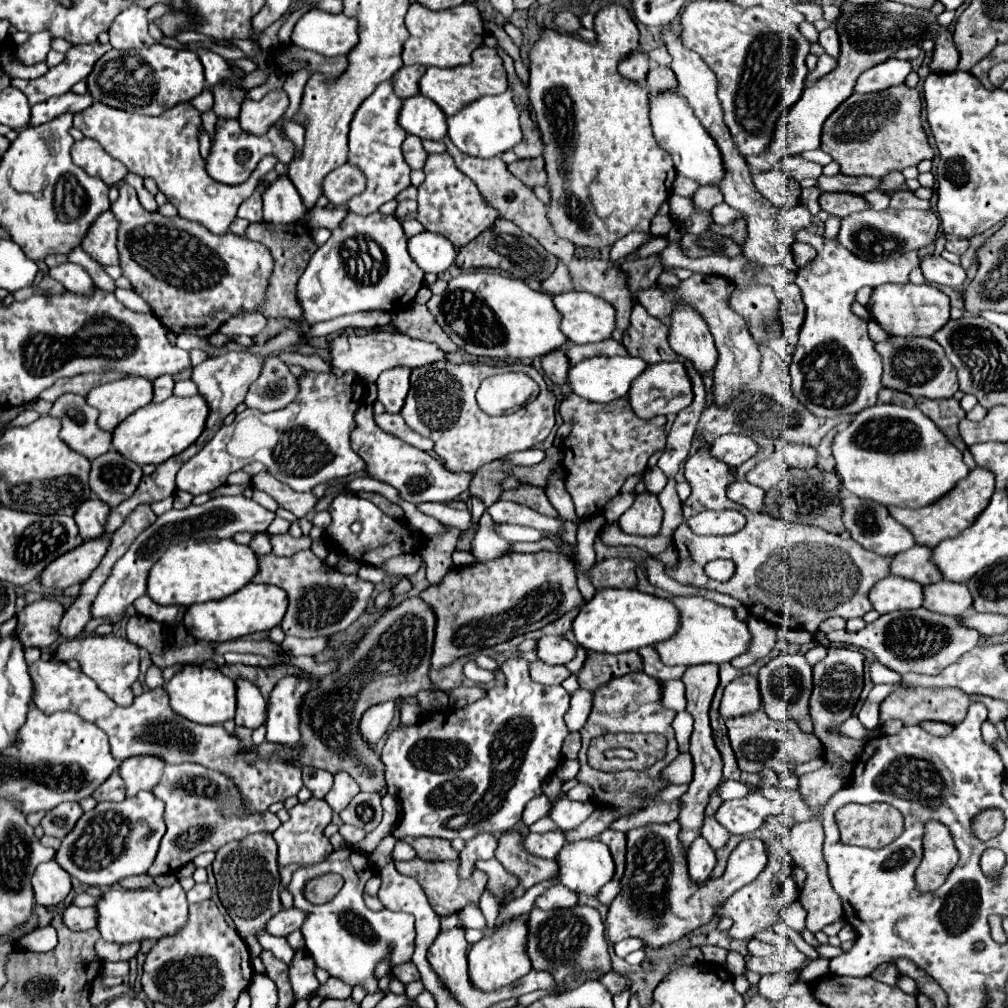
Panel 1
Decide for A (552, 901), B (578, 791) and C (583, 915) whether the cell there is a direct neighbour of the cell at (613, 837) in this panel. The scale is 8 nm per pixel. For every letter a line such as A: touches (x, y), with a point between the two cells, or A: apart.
A: apart
B: apart
C: apart

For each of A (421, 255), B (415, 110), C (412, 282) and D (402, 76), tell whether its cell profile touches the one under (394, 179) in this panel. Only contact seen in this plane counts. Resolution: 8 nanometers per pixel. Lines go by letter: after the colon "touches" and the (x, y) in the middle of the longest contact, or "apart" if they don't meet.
A: apart
B: touches (398, 119)
C: touches (369, 213)
D: touches (394, 91)

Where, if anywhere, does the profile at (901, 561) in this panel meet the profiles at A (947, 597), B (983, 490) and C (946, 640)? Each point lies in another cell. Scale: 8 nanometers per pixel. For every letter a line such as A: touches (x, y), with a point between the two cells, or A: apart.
A: touches (933, 583)
B: touches (925, 545)
C: apart

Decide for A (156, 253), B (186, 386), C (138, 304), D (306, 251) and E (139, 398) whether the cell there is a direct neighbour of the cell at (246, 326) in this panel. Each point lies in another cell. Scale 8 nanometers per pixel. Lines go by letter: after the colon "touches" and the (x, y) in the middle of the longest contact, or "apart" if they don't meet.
A: touches (236, 314)
B: apart
C: apart
D: touches (262, 315)
E: apart

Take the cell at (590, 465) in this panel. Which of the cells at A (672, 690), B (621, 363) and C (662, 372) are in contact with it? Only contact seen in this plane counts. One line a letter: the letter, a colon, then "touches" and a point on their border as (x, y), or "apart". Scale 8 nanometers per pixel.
A: apart
B: touches (597, 401)
C: touches (639, 416)

